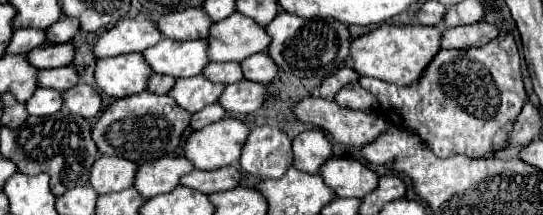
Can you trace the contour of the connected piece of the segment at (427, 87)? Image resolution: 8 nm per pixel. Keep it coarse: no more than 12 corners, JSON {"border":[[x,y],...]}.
{"border":[[510,33],[358,83],[442,159],[492,155],[526,101]]}

